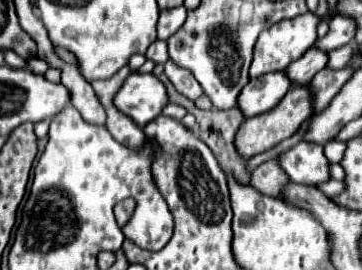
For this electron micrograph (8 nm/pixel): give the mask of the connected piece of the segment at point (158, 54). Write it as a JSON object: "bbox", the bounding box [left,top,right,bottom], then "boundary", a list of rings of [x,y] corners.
{"bbox":[145,40,169,64],"boundary":[[[161,40],[153,42],[151,48],[147,48],[145,58],[153,60],[155,64],[165,64],[169,60],[169,56],[167,56],[167,42],[161,42]]]}

